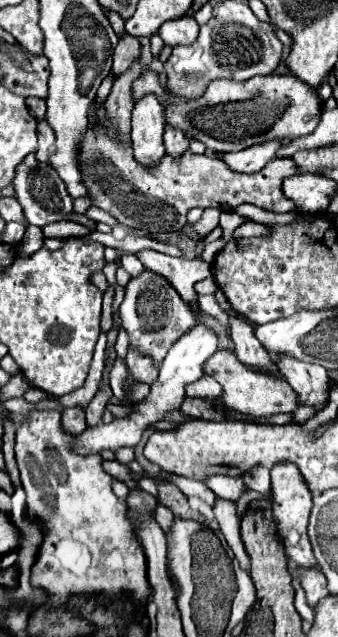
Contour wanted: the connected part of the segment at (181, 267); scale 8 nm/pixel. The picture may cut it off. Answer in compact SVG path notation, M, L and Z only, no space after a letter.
M140 251L138 259L144 267L156 275L162 275L178 295L188 303L188 307L198 315L198 295L194 291L194 283L206 277L212 277L212 265L202 259L178 259L156 251Z

